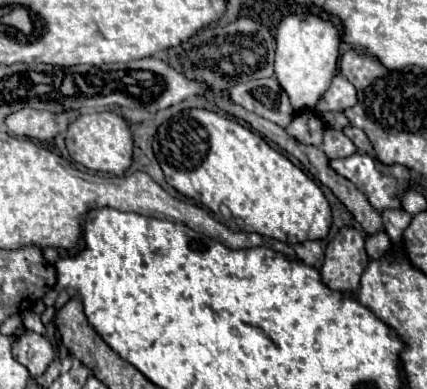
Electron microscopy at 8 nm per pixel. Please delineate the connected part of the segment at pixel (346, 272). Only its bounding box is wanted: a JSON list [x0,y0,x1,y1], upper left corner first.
[320,226,370,294]

